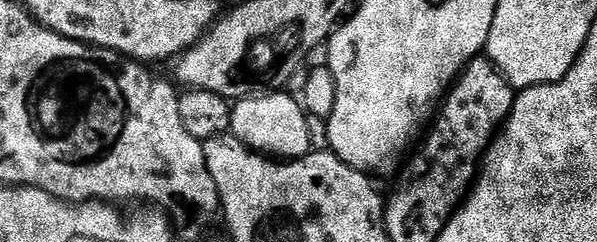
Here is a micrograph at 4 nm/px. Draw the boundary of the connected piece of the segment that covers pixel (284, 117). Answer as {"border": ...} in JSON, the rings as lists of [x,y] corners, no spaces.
{"border":[[[280,90],[273,91],[273,96],[249,95],[235,101],[232,110],[231,135],[237,136],[246,147],[254,152],[267,154],[272,158],[299,158],[307,156],[312,142],[308,133],[308,116],[301,101],[292,96],[283,96]]]}

